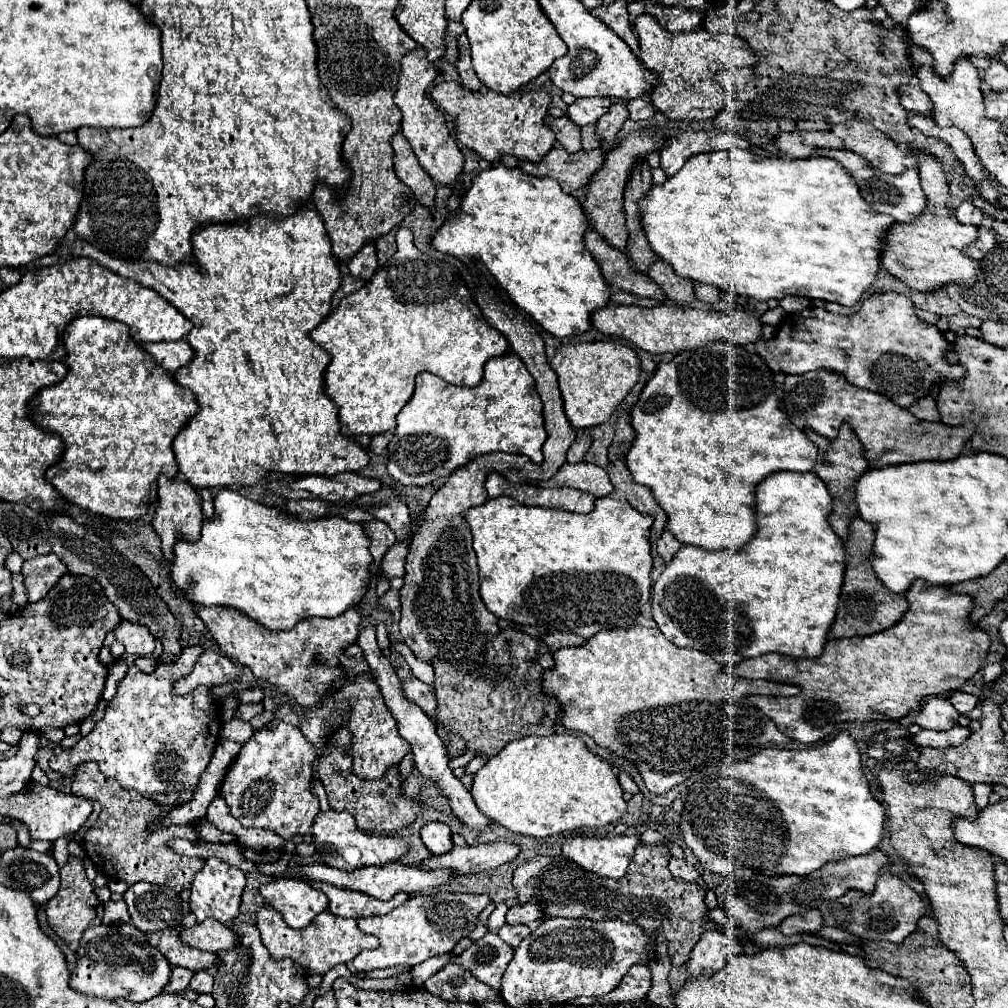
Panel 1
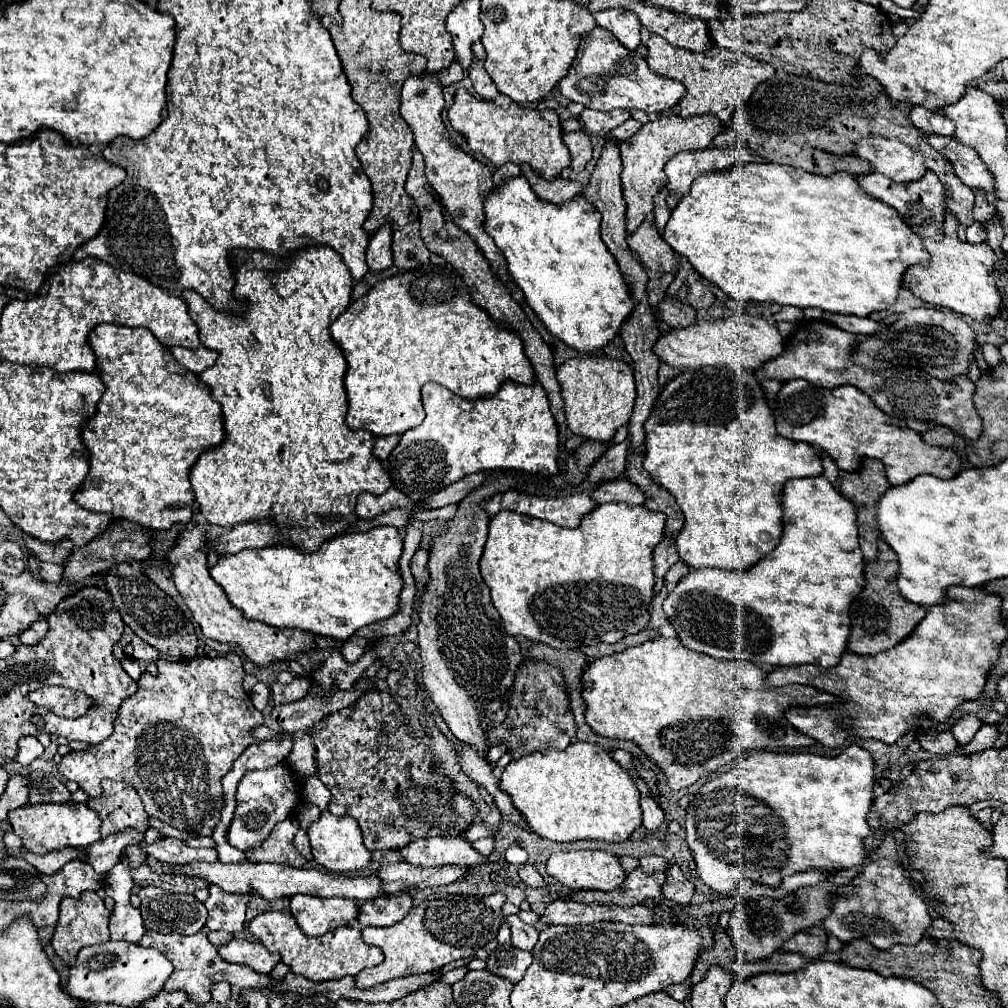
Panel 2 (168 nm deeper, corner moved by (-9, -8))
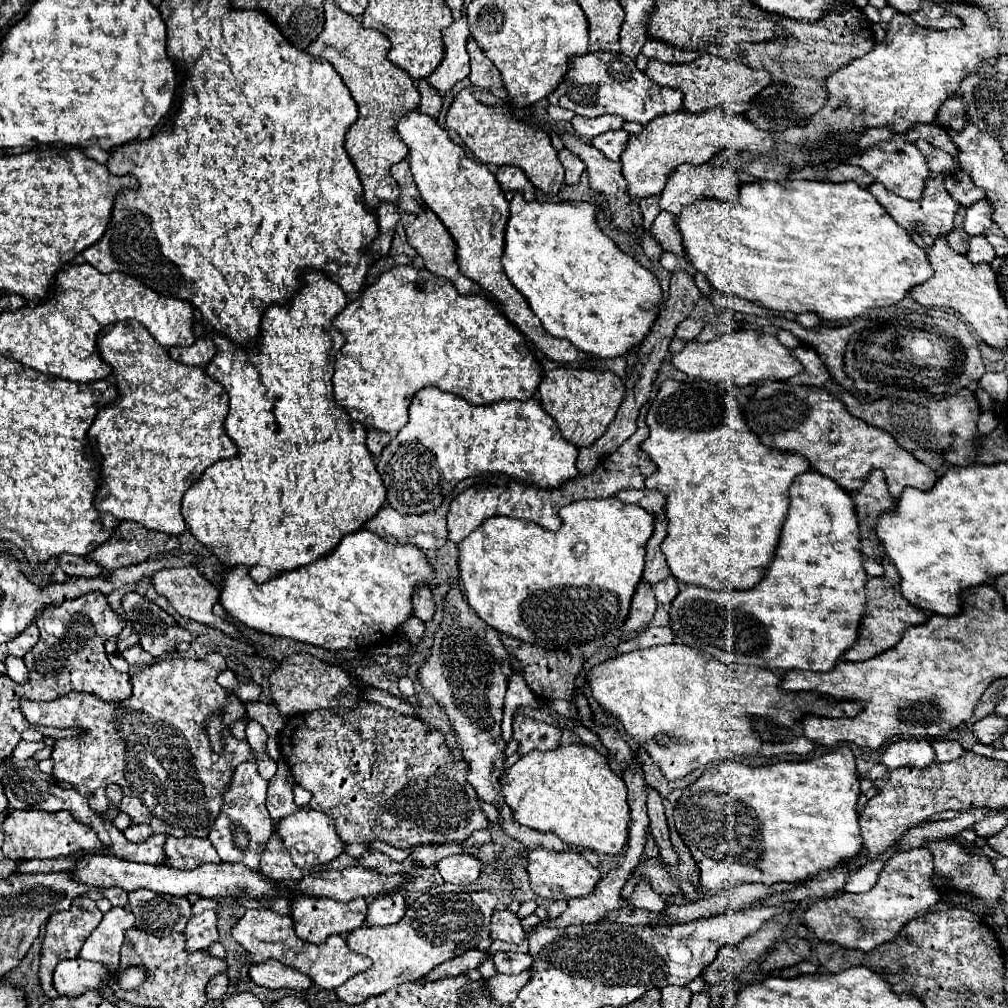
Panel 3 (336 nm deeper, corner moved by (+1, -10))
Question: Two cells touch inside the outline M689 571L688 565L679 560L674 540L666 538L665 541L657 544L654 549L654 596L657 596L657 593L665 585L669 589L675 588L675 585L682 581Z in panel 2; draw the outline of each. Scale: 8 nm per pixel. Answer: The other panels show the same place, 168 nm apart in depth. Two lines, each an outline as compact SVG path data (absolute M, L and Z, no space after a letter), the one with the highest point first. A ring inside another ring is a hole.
M666 538L660 542L654 549L654 577L655 586L653 586L654 596L665 586L664 578L671 566L677 563L679 557L676 552L674 540Z
M677 561L669 570L667 571L664 582L669 589L675 588L675 585L679 583L679 581L682 581L683 577L687 576L687 573L689 573L690 568L688 565L683 563L683 561Z

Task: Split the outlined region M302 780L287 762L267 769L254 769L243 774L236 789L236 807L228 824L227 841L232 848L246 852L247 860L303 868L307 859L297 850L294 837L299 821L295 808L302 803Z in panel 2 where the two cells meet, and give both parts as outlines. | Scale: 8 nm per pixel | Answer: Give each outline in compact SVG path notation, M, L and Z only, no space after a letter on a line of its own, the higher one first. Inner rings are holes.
M281 762L280 765L275 765L275 767L260 770L254 769L244 773L236 789L236 807L233 818L228 824L228 844L232 845L232 848L239 849L240 852L252 852L258 849L279 822L295 815L295 808L302 803L302 784L303 782L300 780L298 773L294 772L287 762Z
M295 815L279 822L258 849L246 852L247 860L255 863L290 865L295 868L305 867L307 859L293 845L298 829L300 829L299 821Z

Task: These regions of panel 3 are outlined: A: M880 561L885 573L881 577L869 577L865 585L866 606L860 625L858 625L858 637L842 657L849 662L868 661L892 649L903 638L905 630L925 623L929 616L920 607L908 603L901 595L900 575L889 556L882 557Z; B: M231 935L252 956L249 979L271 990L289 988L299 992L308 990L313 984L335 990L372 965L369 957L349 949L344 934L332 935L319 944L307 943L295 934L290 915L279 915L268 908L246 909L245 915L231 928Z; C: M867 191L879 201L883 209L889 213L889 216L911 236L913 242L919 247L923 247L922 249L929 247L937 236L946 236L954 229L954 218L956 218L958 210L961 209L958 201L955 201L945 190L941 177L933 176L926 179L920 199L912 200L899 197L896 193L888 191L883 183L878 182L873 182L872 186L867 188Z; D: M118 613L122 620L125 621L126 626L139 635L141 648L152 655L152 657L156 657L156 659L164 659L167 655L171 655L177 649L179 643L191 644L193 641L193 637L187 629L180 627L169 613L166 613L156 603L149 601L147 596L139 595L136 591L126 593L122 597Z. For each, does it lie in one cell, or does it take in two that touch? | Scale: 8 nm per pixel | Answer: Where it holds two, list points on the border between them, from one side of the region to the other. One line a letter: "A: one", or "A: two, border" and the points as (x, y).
A: one
B: two, border (252, 962), (272, 957), (303, 973), (312, 984)
C: one
D: one

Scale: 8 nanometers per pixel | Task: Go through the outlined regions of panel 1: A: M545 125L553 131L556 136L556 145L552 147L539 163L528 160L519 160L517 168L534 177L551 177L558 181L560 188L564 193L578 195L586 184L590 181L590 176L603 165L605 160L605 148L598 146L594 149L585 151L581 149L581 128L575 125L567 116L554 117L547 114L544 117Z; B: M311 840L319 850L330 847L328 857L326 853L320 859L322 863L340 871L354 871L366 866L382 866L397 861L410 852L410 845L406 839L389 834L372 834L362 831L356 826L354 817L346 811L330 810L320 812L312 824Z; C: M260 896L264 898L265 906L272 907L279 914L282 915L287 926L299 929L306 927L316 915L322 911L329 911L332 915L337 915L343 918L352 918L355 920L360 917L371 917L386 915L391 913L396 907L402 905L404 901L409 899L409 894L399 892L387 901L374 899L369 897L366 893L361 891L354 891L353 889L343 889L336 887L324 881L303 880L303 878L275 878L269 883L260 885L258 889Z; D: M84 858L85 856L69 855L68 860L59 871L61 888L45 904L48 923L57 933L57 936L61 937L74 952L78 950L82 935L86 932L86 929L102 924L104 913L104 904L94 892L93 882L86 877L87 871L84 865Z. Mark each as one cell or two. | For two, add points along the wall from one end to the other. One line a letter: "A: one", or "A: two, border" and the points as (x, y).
A: two, border (556, 145), (561, 145), (570, 152), (581, 149)
B: one
C: two, border (306, 881), (325, 895), (327, 909)
D: one

